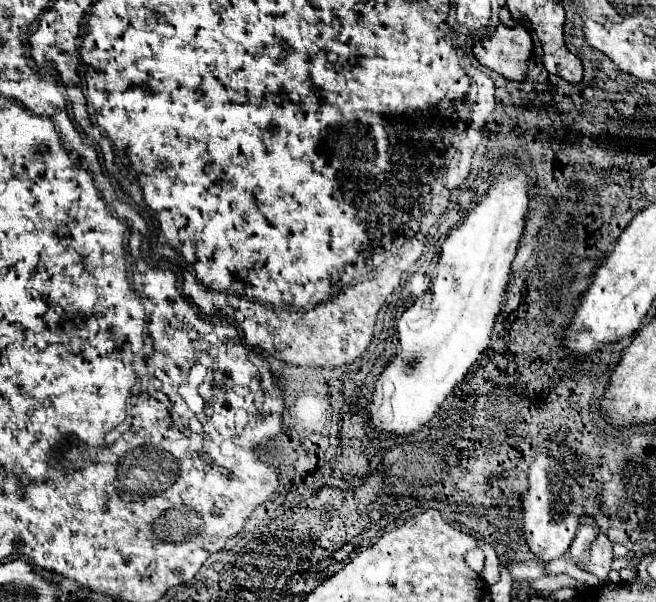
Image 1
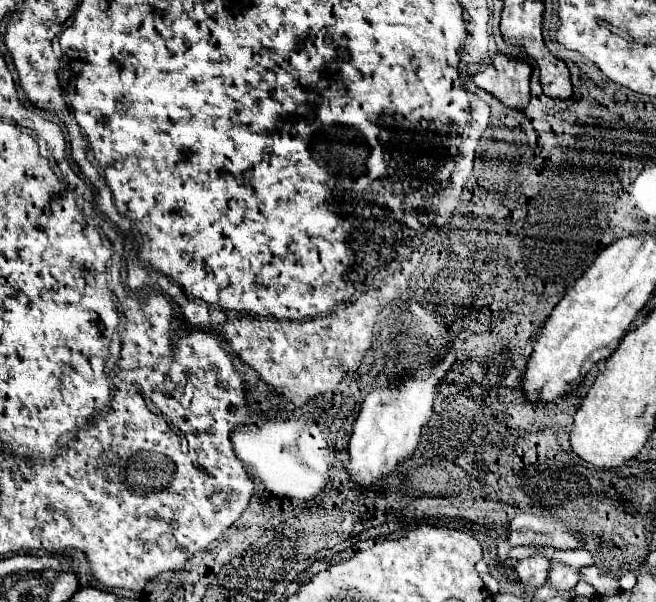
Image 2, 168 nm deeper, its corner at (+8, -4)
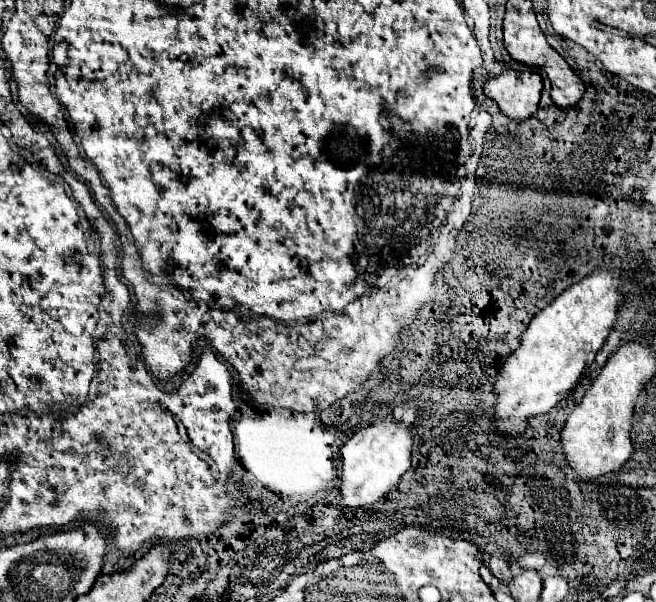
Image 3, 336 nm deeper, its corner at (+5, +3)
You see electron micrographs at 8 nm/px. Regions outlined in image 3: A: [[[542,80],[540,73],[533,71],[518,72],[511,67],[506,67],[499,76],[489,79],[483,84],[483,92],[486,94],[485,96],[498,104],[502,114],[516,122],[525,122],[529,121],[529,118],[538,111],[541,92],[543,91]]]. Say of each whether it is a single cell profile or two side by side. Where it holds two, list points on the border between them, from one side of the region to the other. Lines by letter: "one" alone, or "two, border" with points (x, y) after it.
A: one

